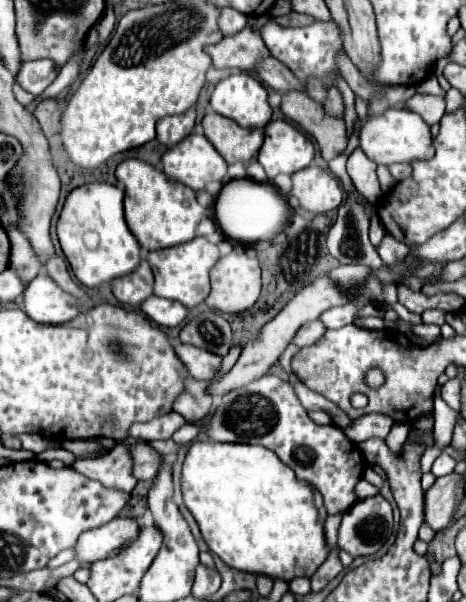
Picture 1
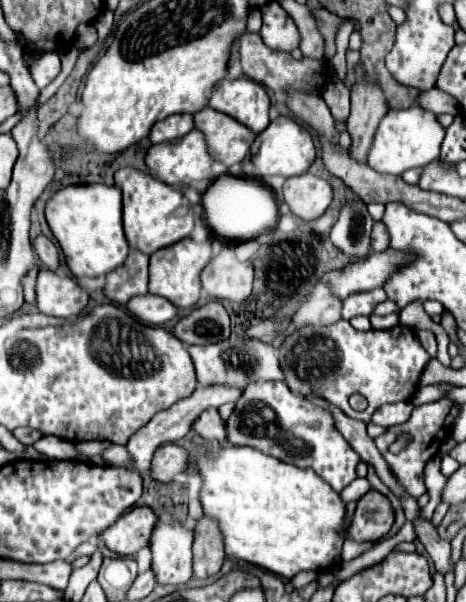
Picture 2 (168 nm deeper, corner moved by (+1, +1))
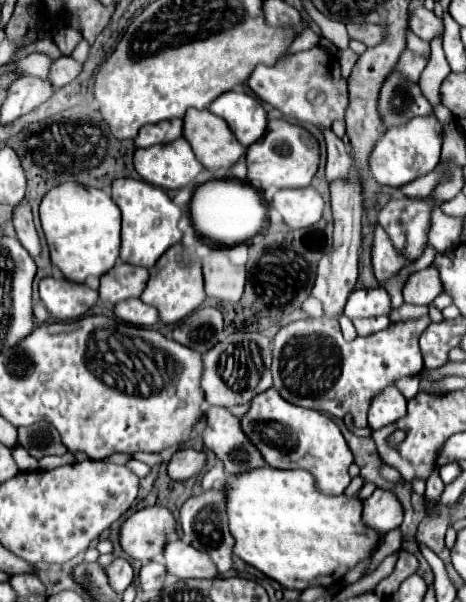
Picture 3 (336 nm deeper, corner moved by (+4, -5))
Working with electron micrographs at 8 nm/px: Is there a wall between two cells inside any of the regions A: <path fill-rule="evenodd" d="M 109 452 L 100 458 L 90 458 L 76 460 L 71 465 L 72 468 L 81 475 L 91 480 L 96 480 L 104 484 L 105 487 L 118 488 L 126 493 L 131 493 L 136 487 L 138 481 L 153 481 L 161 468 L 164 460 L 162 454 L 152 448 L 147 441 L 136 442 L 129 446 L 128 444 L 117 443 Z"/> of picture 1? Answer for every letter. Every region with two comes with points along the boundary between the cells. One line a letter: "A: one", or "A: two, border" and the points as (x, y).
A: two, border (131, 446), (128, 450), (132, 459), (132, 474), (138, 480)

